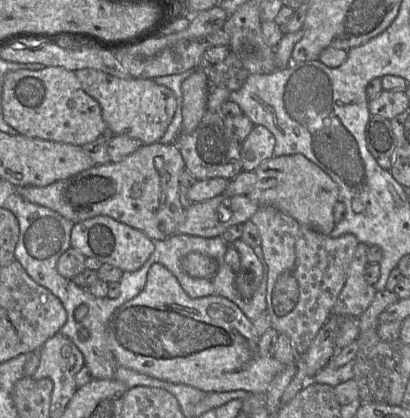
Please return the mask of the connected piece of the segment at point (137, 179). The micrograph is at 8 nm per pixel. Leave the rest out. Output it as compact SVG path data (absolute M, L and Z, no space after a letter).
M161 142L142 145L123 160L94 165L70 178L44 187L17 187L27 201L49 208L71 222L109 216L129 225L154 241L177 233L185 218L186 206L179 195L180 175L186 169L179 148Z

